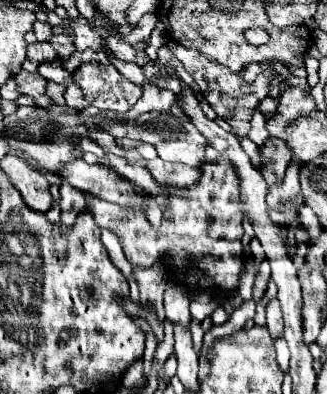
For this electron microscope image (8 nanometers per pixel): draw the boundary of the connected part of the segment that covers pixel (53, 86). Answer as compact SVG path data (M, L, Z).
M49 81L49 85L47 85L47 95L55 101L55 105L65 105L63 91L65 91L65 87L63 87L63 85L57 85L57 83Z

